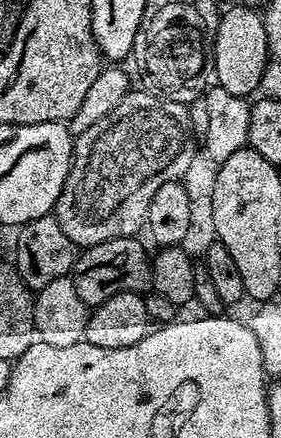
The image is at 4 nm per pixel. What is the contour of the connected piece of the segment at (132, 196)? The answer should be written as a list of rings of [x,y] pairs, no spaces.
[[[141,88],[126,94],[124,100],[120,100],[120,104],[116,104],[116,108],[112,108],[112,112],[108,112],[108,116],[96,120],[96,124],[92,124],[92,128],[88,128],[88,132],[84,132],[74,138],[74,155],[70,161],[70,171],[64,180],[64,188],[60,192],[52,211],[54,219],[60,224],[60,228],[64,228],[64,236],[68,236],[68,240],[72,240],[75,247],[78,248],[104,244],[113,238],[135,237],[139,233],[137,230],[146,226],[148,204],[152,204],[152,196],[156,196],[156,191],[159,190],[160,184],[182,180],[187,177],[185,174],[189,172],[190,165],[194,162],[194,141],[196,141],[196,135],[192,128],[190,107],[187,103],[164,100],[160,96],[151,94],[149,90]]]

